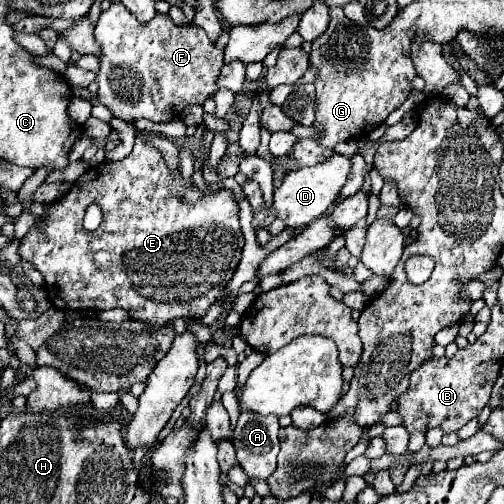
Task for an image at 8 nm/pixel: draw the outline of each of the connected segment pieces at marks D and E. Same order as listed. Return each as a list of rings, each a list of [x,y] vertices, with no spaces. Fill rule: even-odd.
[[[336,153],[336,155],[332,155],[332,159],[328,159],[320,165],[290,171],[290,173],[286,173],[282,185],[276,189],[272,207],[276,209],[278,217],[286,219],[288,227],[294,227],[294,229],[308,227],[308,223],[312,223],[316,217],[324,215],[330,209],[330,205],[336,201],[336,197],[340,195],[346,179],[348,179],[350,169],[352,169],[352,159]]]
[[[142,135],[136,137],[136,143],[134,143],[134,149],[128,157],[124,157],[122,161],[118,163],[110,163],[110,161],[104,161],[100,165],[94,165],[90,167],[84,175],[80,175],[74,183],[74,187],[62,195],[60,199],[56,199],[54,203],[48,205],[46,209],[46,215],[42,217],[36,217],[36,223],[30,227],[30,231],[24,235],[22,243],[20,243],[20,257],[24,261],[30,261],[34,267],[38,267],[38,271],[44,275],[44,289],[50,297],[50,301],[58,307],[58,309],[64,309],[64,311],[76,311],[76,309],[94,309],[94,311],[104,311],[104,309],[124,309],[128,313],[130,319],[138,319],[138,321],[148,321],[152,325],[164,325],[176,317],[184,317],[184,319],[202,319],[208,311],[210,305],[216,303],[216,299],[220,299],[220,295],[224,295],[224,287],[228,285],[228,281],[232,279],[238,263],[240,263],[240,257],[242,257],[242,247],[244,247],[244,237],[242,237],[242,229],[240,229],[240,223],[238,223],[238,213],[240,213],[240,207],[236,203],[236,197],[232,191],[228,189],[222,189],[220,193],[200,193],[196,187],[192,189],[186,189],[184,187],[184,181],[182,177],[172,177],[164,159],[162,159],[162,153],[152,147]],[[90,203],[96,203],[100,205],[100,209],[106,209],[104,211],[104,221],[100,223],[100,227],[90,233],[90,231],[84,231],[82,229],[82,217],[84,217],[84,211]]]

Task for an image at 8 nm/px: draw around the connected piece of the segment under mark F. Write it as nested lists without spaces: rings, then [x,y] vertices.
[[[112,3],[102,11],[96,23],[96,41],[100,43],[100,71],[96,75],[98,101],[112,111],[112,117],[134,123],[138,119],[150,119],[168,123],[190,105],[202,105],[218,91],[216,79],[224,65],[224,53],[212,43],[202,27],[176,25],[168,15],[156,15],[150,23],[140,23],[122,3]]]

